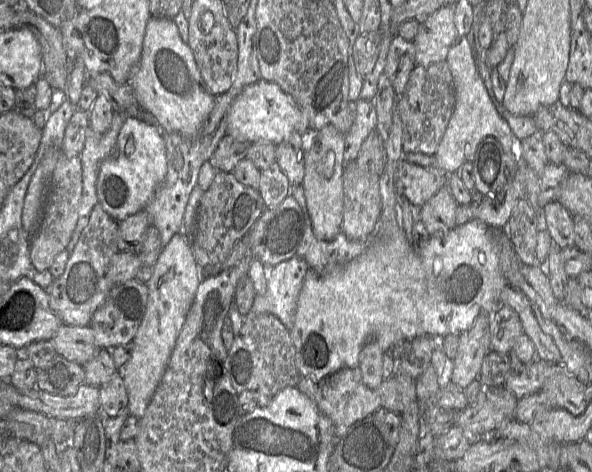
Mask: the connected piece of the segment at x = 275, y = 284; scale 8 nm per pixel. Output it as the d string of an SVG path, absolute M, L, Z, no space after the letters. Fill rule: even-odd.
M296 256L271 268L266 293L256 295L249 316L272 314L290 332L295 322L297 303L308 269L305 260Z

